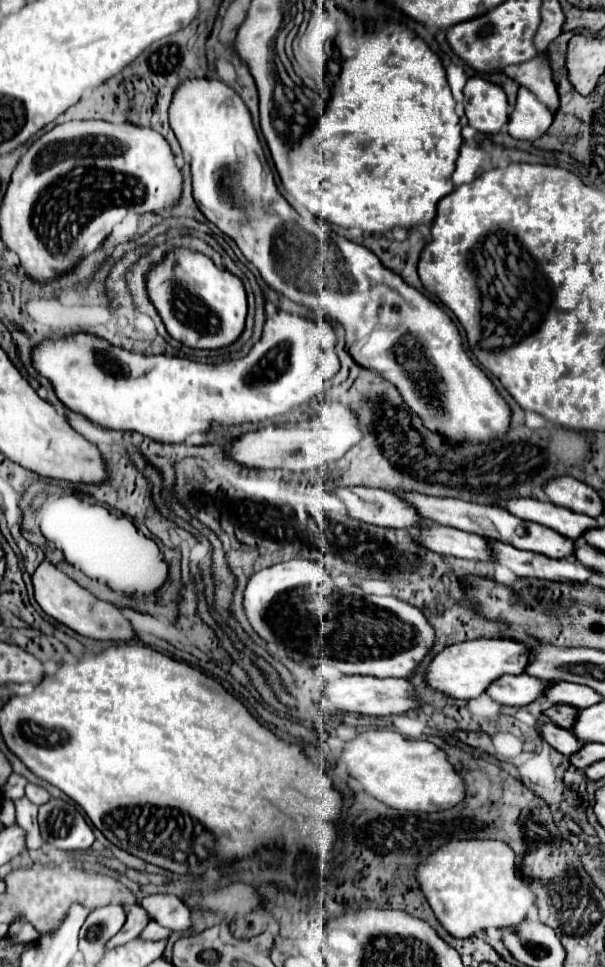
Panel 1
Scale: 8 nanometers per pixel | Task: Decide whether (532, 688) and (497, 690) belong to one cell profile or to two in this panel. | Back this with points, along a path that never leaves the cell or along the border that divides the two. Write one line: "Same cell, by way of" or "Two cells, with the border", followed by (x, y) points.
Same cell, by way of (527, 693)

